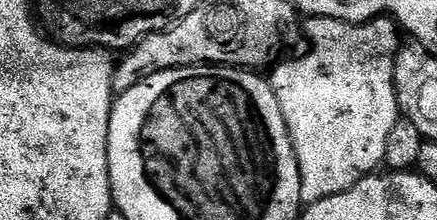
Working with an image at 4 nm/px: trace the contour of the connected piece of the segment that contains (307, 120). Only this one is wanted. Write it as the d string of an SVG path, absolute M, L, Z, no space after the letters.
M377 16L371 22L343 22L333 18L309 17L304 26L304 34L308 37L309 50L301 58L292 58L289 62L284 62L273 74L270 74L270 81L273 90L276 91L276 99L282 108L282 116L286 120L288 135L292 141L292 147L298 160L300 169L300 200L301 203L311 204L320 202L324 198L334 196L338 192L350 190L354 184L358 184L363 178L367 178L384 161L386 156L386 140L390 137L390 128L401 117L400 105L396 99L396 85L394 84L394 64L396 63L396 51L402 45L402 39L396 35L398 26L391 17Z

